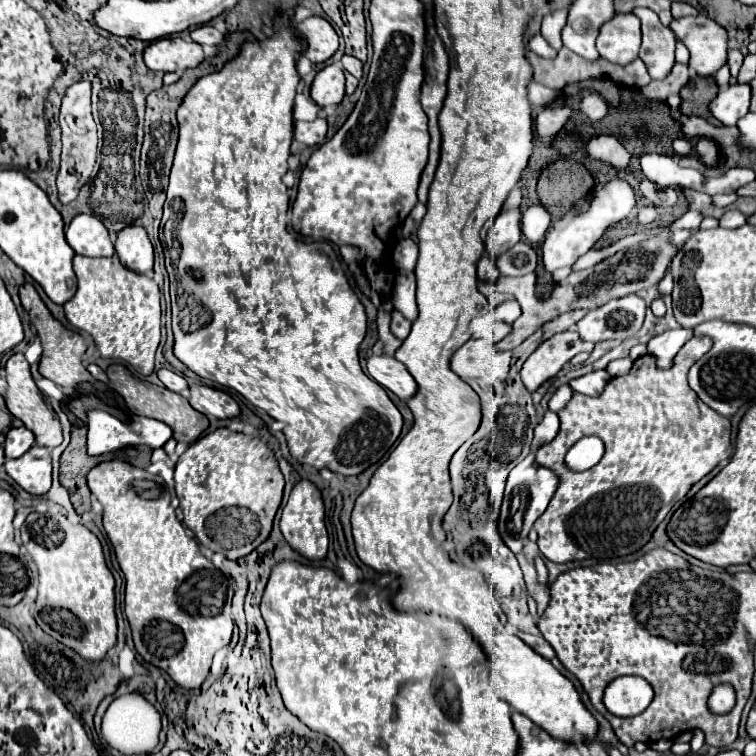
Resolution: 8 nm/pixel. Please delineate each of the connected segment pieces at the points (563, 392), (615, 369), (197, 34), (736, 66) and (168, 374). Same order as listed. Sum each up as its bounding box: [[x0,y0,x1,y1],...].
[[550,385,574,413],[606,357,632,377],[190,25,224,49],[728,49,744,77],[158,369,188,393]]

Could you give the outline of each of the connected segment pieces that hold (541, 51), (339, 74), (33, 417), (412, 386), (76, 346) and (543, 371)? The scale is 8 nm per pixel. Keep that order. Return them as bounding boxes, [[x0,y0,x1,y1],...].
[[528,35,556,59],[310,65,344,109],[4,353,62,447],[368,355,418,401],[20,283,92,387],[522,331,594,393]]

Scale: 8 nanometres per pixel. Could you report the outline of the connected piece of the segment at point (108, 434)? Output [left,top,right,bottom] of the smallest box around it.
[86,409,172,455]

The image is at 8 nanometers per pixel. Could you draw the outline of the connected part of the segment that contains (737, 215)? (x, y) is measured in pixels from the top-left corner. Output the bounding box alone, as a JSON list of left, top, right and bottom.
[720,210,747,229]

